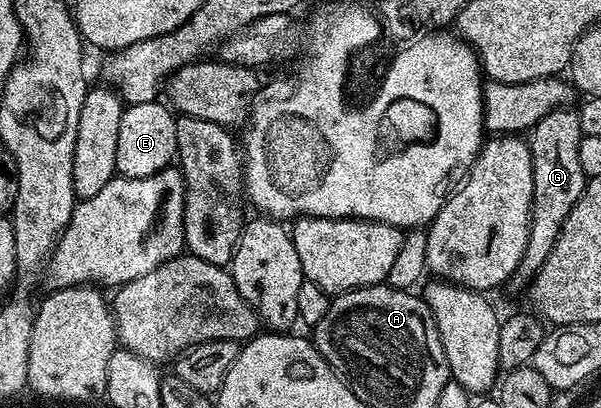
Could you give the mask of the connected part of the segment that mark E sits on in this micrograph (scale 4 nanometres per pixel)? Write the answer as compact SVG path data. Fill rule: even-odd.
M155 101L152 103L132 103L129 104L123 110L122 116L120 117L120 129L116 132L116 172L121 178L124 179L139 179L140 177L152 177L156 173L160 173L166 167L171 166L175 162L177 156L177 143L176 143L176 123L177 118L175 112L171 110L165 102Z

